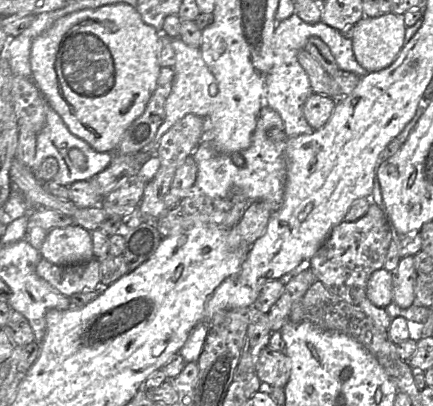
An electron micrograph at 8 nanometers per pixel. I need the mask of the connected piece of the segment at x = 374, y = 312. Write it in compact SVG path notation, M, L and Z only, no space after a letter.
M371 203L367 213L356 221L343 221L335 226L327 239L306 264L316 279L334 295L355 306L371 318L376 325L388 330L392 318L384 308L371 303L367 297L367 284L371 275L384 268L392 239L391 225L384 212Z

